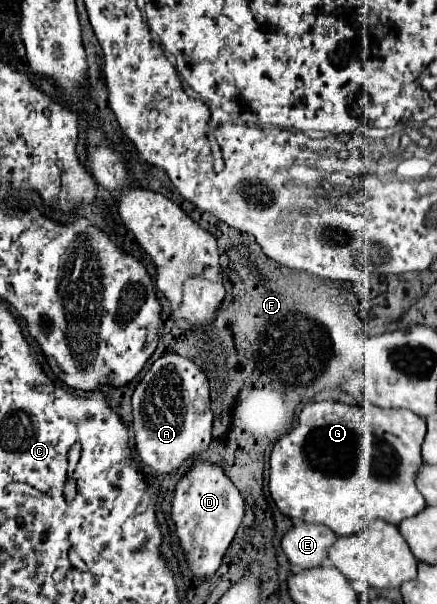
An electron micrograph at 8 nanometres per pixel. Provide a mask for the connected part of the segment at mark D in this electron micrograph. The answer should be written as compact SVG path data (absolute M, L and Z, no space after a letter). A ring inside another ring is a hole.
M195 460L175 486L173 522L181 548L195 576L211 578L221 566L223 554L229 548L245 514L245 502L231 478L211 460Z

